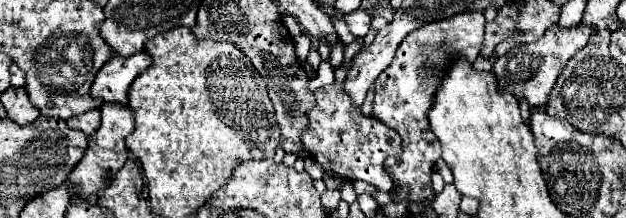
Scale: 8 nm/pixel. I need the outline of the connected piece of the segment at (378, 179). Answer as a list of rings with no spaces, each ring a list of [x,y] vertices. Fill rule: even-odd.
[[[332,82],[316,92],[316,106],[310,112],[310,128],[302,142],[310,156],[328,172],[344,180],[364,180],[380,191],[390,192],[393,181],[384,169],[384,160],[402,152],[402,138],[374,116],[364,116],[352,102],[344,82]]]

